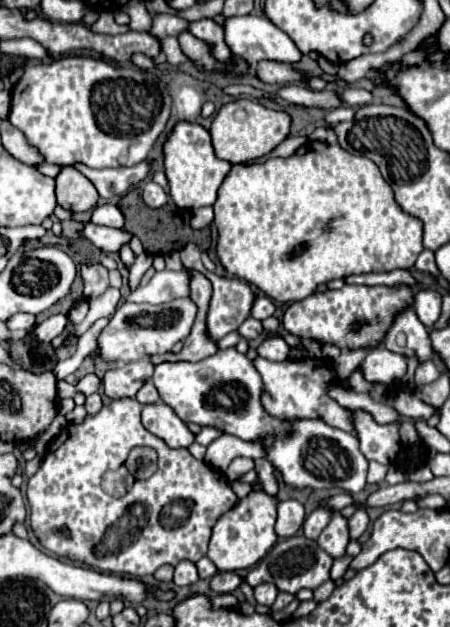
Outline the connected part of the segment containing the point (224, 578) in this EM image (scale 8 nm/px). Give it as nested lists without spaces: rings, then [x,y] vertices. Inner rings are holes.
[[[220,572],[220,574],[212,576],[210,590],[218,592],[218,594],[226,594],[226,592],[236,590],[238,584],[240,584],[240,576],[236,572]]]

